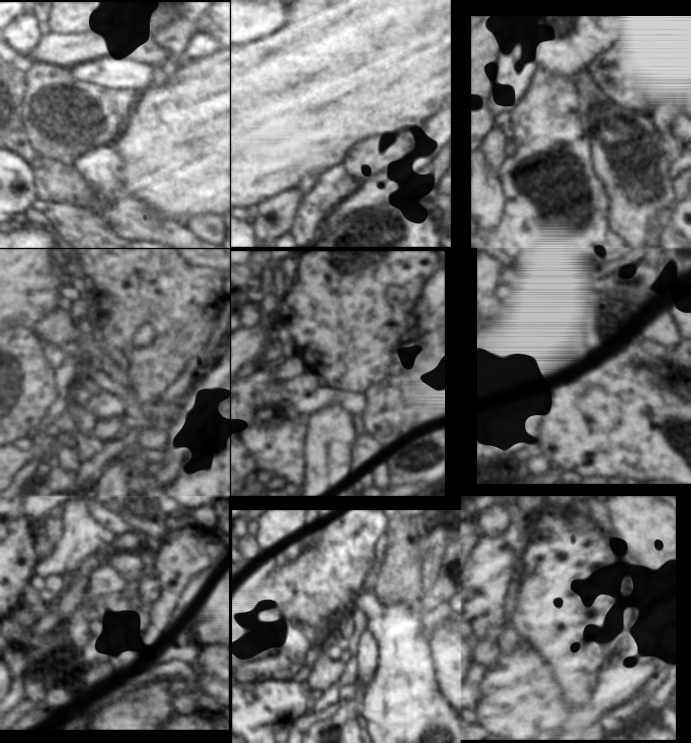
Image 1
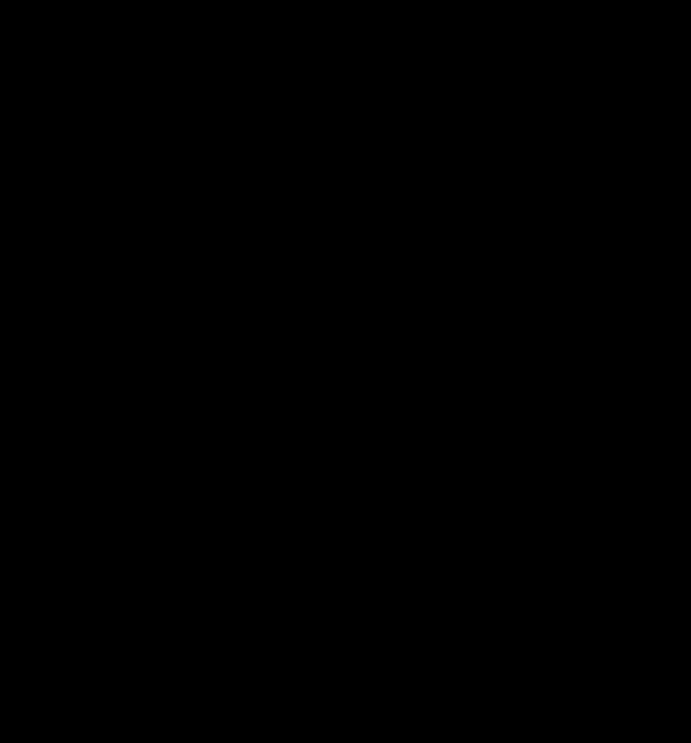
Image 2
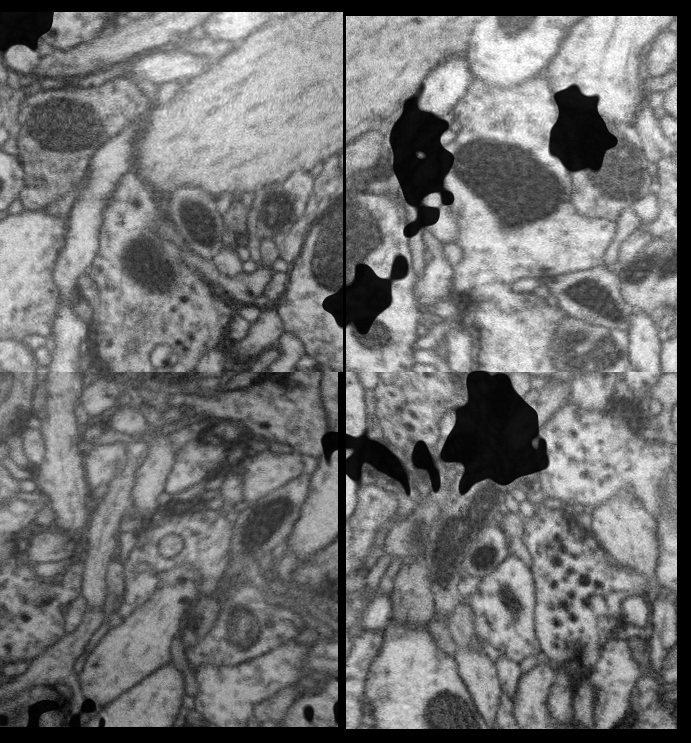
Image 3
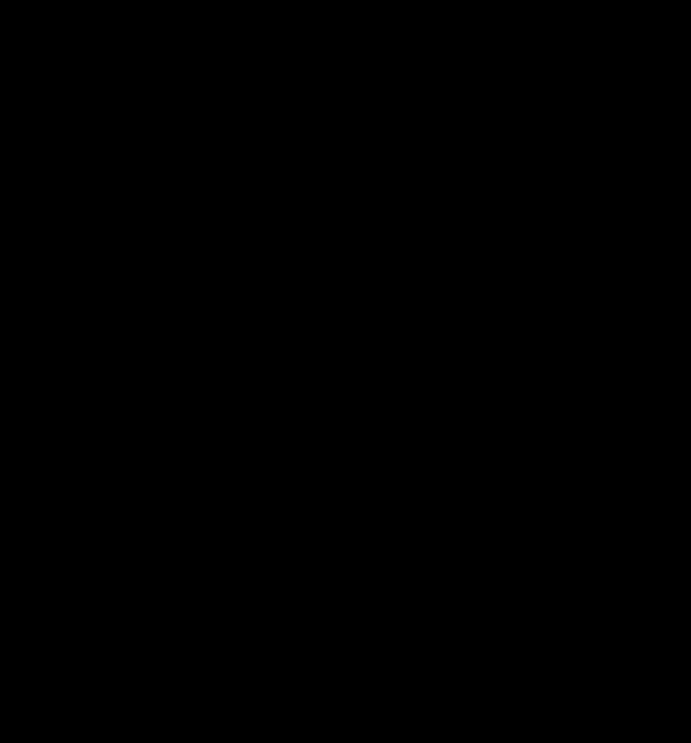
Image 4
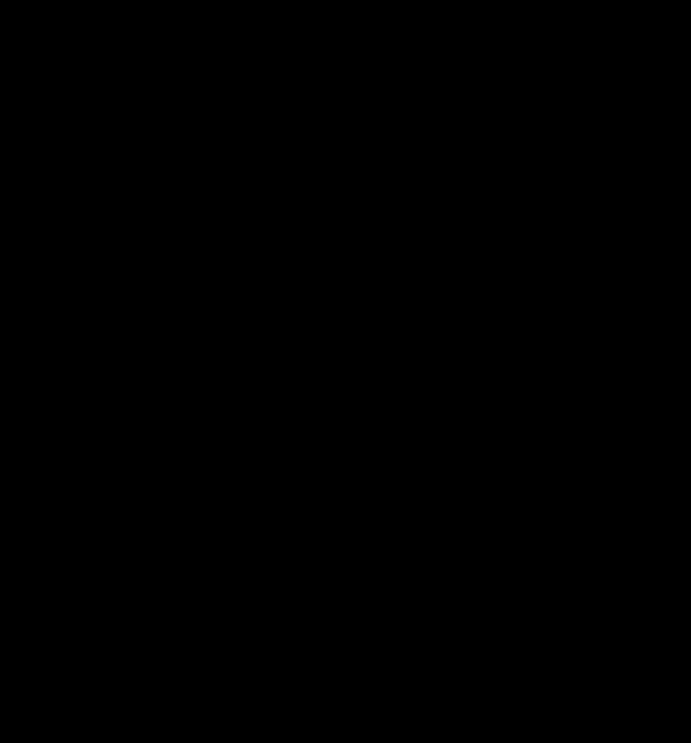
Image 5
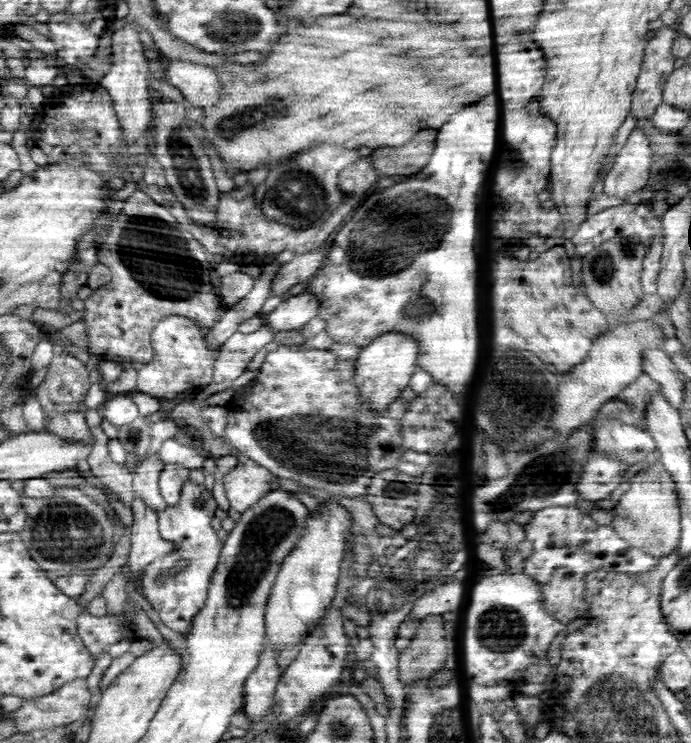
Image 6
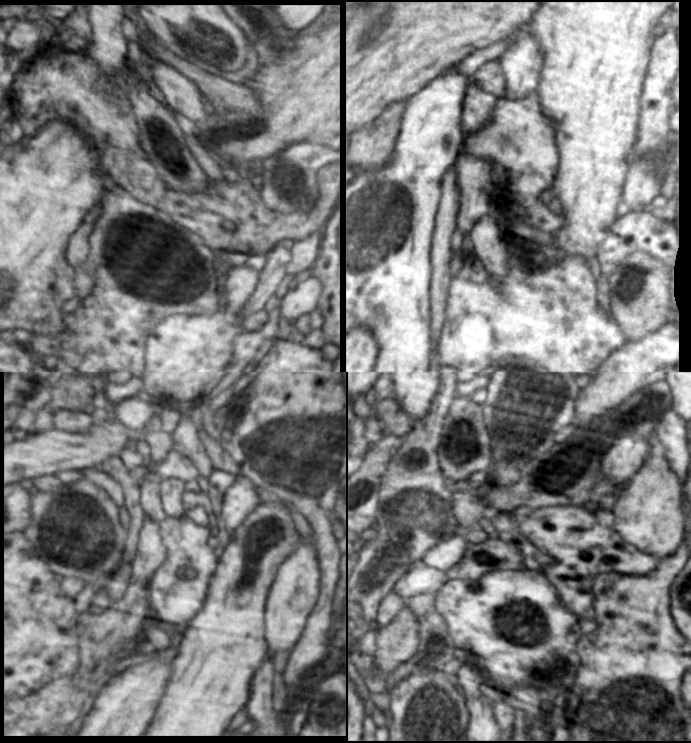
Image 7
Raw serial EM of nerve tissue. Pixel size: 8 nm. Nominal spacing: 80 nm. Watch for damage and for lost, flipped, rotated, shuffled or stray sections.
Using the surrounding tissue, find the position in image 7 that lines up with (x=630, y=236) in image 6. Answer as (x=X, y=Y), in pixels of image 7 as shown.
(x=657, y=241)

